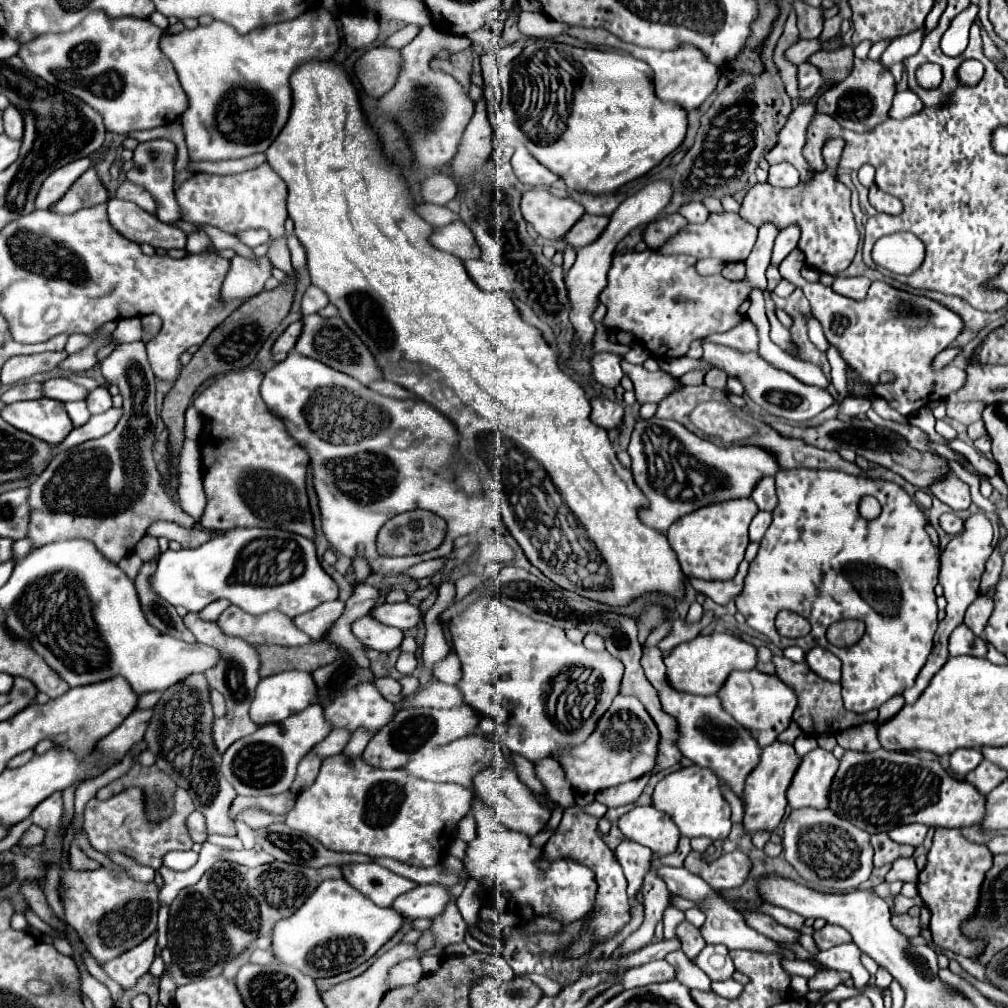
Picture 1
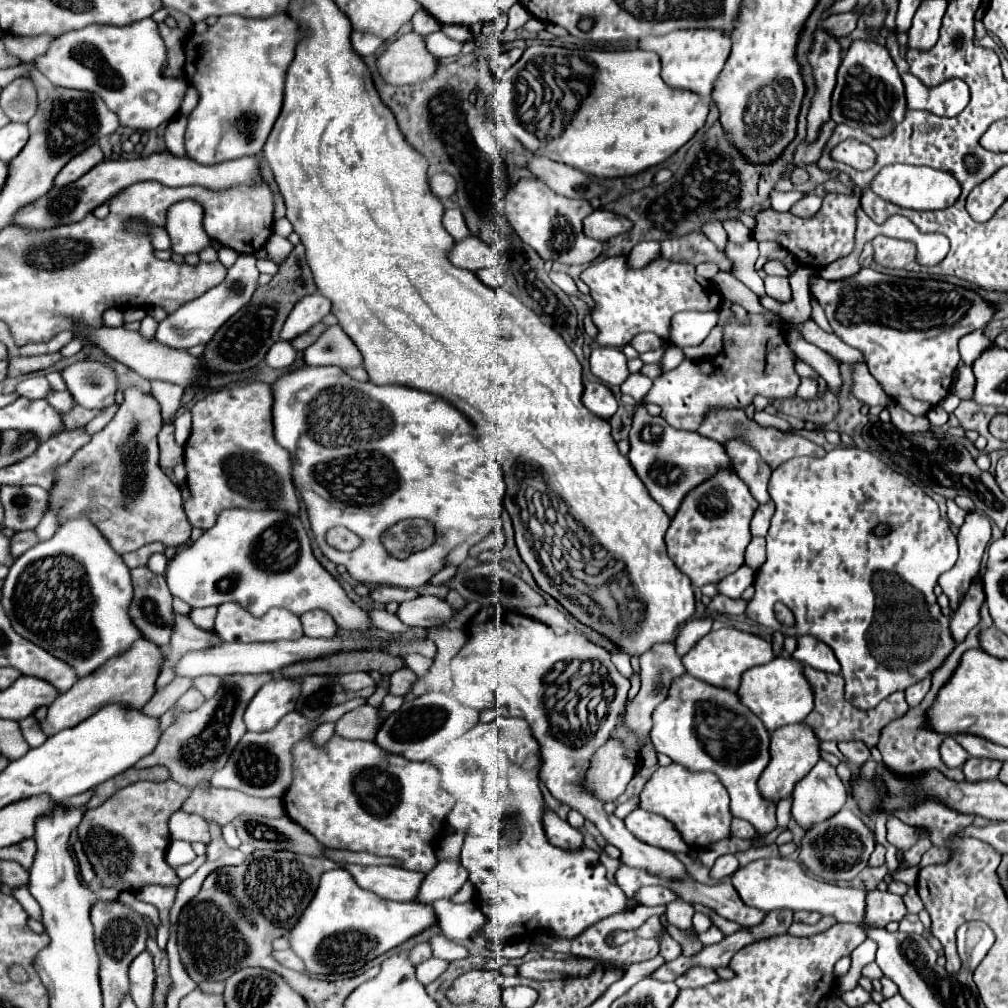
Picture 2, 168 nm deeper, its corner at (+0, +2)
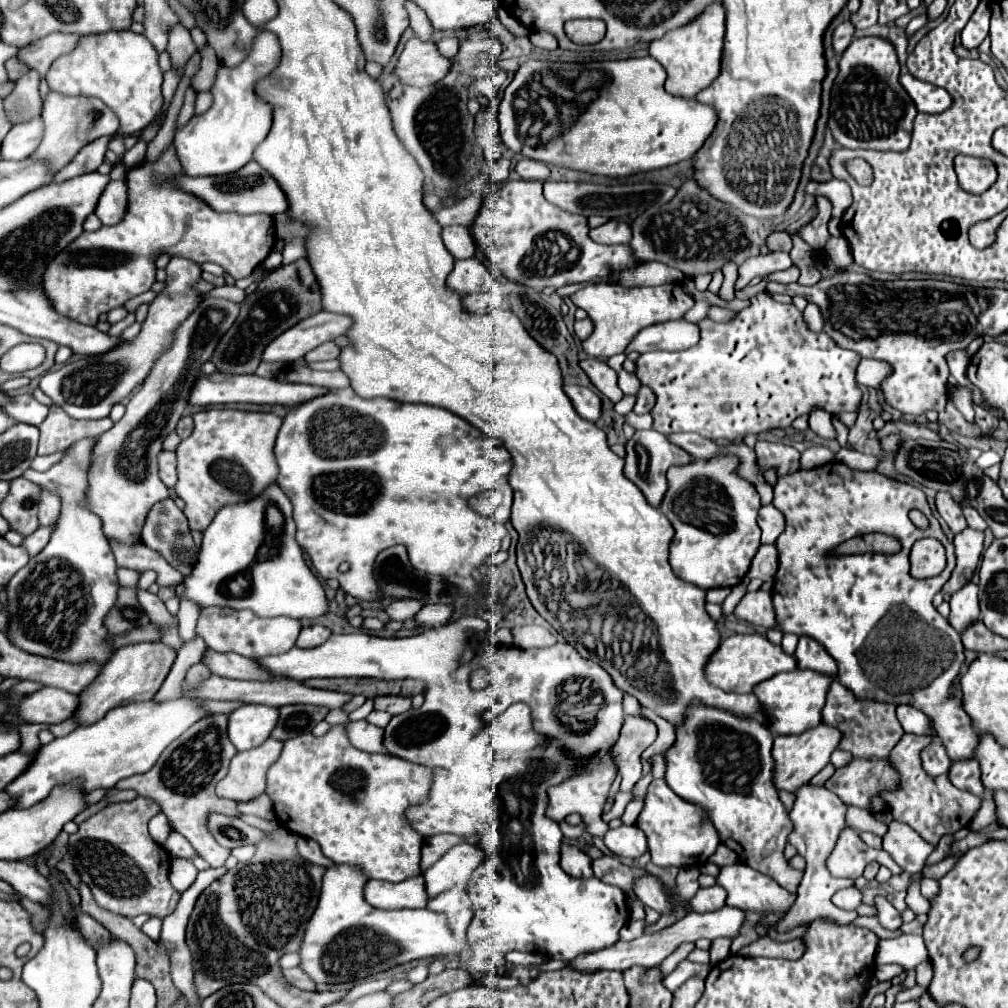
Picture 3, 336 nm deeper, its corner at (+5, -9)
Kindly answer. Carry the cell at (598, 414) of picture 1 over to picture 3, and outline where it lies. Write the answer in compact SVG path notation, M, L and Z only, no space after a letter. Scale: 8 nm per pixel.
M566 386L564 392L570 396L572 406L576 408L576 412L582 418L586 418L590 422L596 422L600 418L602 404L600 404L600 398L592 390L582 388L582 386Z

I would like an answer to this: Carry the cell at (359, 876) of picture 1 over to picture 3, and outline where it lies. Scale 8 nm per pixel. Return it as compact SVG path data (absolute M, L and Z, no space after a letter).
M414 876L398 884L384 880L370 880L364 888L364 896L370 906L380 910L426 908L428 904L428 894L422 876Z

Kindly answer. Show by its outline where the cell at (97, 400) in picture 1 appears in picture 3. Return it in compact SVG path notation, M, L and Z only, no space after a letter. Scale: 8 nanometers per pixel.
M174 256L166 266L166 274L166 288L158 292L156 298L150 302L148 316L142 322L142 330L134 340L124 340L124 344L118 344L118 348L112 348L102 356L72 360L60 370L52 370L42 376L40 390L48 394L54 404L62 406L74 418L106 418L114 404L122 402L138 384L142 384L142 380L146 380L150 368L154 366L154 360L158 360L158 356L162 356L162 352L170 348L178 324L182 324L182 320L186 320L186 316L190 316L190 312L194 312L194 308L198 308L202 300L202 294L194 288L200 280L198 264Z

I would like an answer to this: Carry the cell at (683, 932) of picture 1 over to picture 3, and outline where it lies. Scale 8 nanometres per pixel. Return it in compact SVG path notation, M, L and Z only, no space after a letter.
M640 876L634 886L636 896L656 912L670 912L670 904L666 900L666 892L662 888L662 882L654 876Z

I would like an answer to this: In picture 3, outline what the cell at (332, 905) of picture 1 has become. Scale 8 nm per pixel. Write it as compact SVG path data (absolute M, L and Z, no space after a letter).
M330 866L322 880L318 908L312 914L300 948L300 968L314 982L354 982L390 970L394 966L440 956L458 956L468 950L466 938L458 938L446 914L424 910L376 910L364 900L368 878L360 868Z

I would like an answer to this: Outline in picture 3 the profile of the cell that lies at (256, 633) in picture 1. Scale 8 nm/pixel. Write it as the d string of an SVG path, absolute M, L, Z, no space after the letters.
M202 608L198 618L196 634L202 636L206 646L214 652L236 652L248 658L264 658L270 654L284 654L286 650L294 648L296 638L300 634L300 620L290 620L288 616L278 618L262 618L254 616L254 612L238 612L234 608Z

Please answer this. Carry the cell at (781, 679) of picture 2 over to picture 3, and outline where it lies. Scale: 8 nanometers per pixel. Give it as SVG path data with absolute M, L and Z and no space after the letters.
M792 670L786 674L776 674L770 680L760 682L754 694L762 702L770 718L772 734L802 734L822 722L822 708L826 704L826 694L834 678L814 672L814 670Z

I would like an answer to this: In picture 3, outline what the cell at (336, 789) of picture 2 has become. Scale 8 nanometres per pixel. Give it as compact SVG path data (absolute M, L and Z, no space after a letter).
M346 724L332 726L324 736L302 734L284 742L280 758L266 772L266 794L274 804L278 822L288 830L314 838L324 856L334 864L354 864L366 872L368 878L402 882L420 874L422 838L406 822L406 808L426 800L430 792L430 768L410 764L394 756L376 756L350 746Z

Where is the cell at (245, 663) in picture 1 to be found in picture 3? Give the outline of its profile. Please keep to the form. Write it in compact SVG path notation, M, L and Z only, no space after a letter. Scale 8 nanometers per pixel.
M210 714L206 716L206 720L198 720L178 740L174 740L170 748L166 748L166 752L162 752L154 768L144 774L120 780L116 784L116 788L130 788L138 792L138 796L154 800L160 806L160 812L166 814L166 818L174 824L174 828L194 846L194 850L202 858L210 860L210 866L214 868L224 866L226 858L230 856L230 850L222 848L206 830L208 814L220 812L228 816L238 816L236 802L218 798L214 792L214 786L226 776L228 764L236 754L236 748L226 736L226 724L228 716L224 714Z

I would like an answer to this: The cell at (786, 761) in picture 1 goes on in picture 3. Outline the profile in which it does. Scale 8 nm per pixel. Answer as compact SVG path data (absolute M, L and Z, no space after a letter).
M824 722L798 736L776 736L772 748L772 756L776 760L776 770L774 770L774 784L778 784L776 788L796 792L800 786L810 782L830 762L830 754L838 748L840 740L842 732L838 732L838 728L832 728L830 724Z

